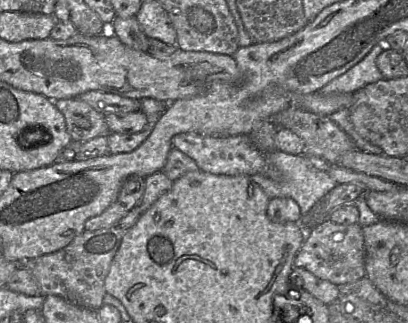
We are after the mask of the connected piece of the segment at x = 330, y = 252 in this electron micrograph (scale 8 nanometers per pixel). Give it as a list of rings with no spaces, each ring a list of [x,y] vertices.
[[[329,219],[325,220],[306,233],[293,265],[338,286],[362,279],[366,276],[363,227],[359,223],[340,225]]]

